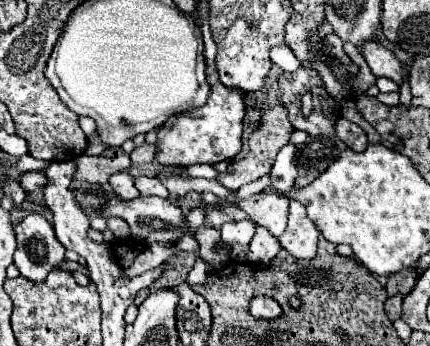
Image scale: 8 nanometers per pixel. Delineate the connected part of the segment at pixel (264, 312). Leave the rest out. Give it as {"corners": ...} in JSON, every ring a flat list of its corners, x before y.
{"corners":[[256,296,250,304,250,316,258,320,276,320,280,318,280,304,268,296]]}

